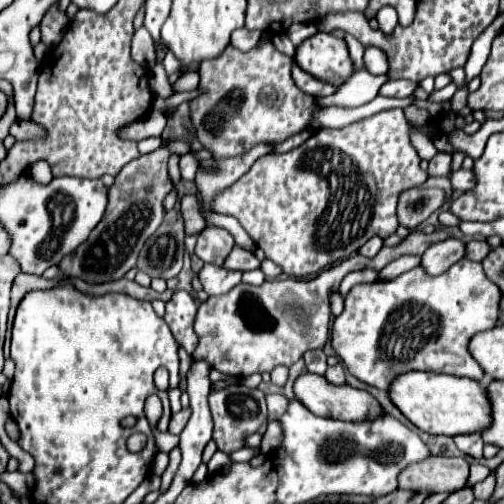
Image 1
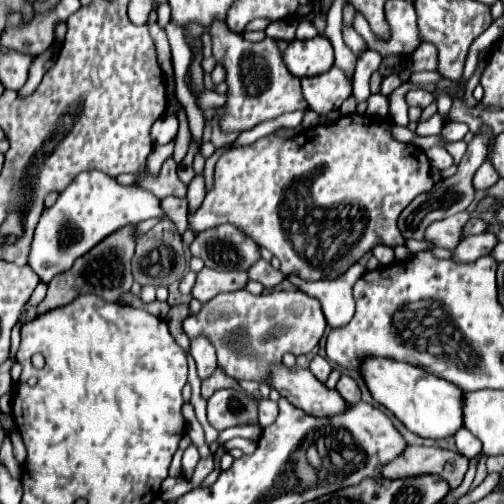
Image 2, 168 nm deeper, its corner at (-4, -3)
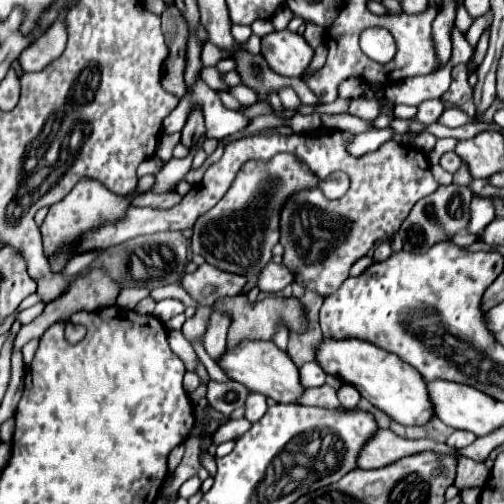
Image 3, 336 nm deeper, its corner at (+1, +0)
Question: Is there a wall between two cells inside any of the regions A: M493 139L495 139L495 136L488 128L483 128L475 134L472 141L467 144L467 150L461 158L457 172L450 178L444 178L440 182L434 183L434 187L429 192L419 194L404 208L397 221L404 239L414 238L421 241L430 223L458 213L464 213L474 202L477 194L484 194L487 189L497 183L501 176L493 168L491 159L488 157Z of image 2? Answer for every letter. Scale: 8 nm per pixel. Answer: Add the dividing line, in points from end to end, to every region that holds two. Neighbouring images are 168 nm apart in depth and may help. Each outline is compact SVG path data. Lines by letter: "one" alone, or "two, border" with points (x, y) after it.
A: two, border (487, 155), (471, 177), (471, 184), (476, 194)

